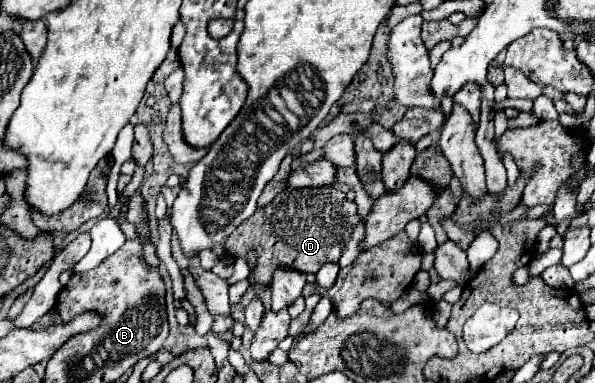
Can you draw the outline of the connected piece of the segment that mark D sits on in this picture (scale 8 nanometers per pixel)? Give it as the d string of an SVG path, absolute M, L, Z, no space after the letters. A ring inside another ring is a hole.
M286 189L274 197L266 207L258 207L256 213L238 225L226 239L226 251L236 257L254 247L258 253L258 265L248 277L250 285L270 285L272 273L278 265L294 267L302 273L316 273L324 263L338 261L342 243L348 239L354 225L360 221L356 203L346 201L340 191L326 189ZM270 265L270 269L266 269Z

